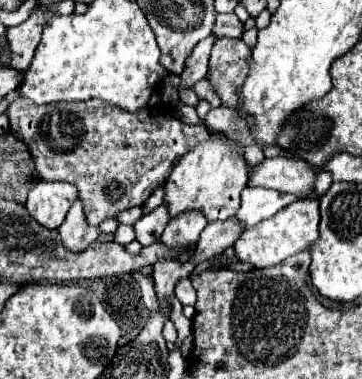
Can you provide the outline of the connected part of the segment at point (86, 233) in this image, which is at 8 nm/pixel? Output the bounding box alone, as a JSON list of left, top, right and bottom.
[58,200,102,252]

